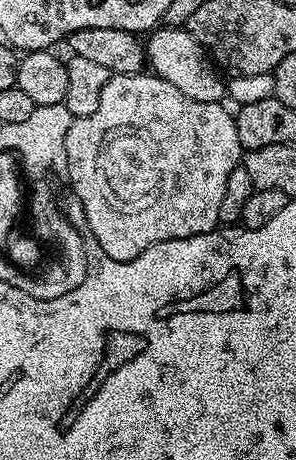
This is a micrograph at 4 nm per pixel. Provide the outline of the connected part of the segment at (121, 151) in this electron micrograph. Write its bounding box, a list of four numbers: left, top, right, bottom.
[64,73,244,261]

